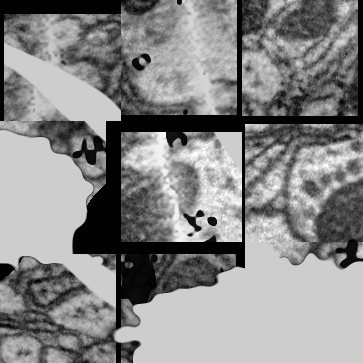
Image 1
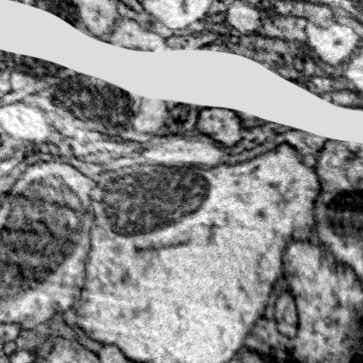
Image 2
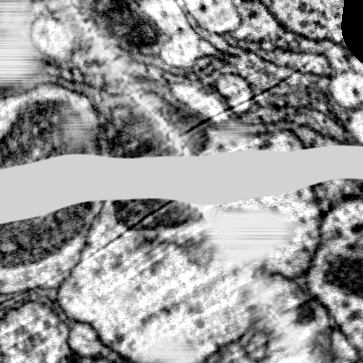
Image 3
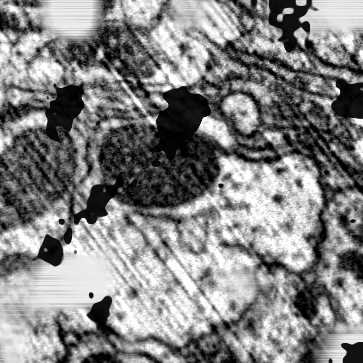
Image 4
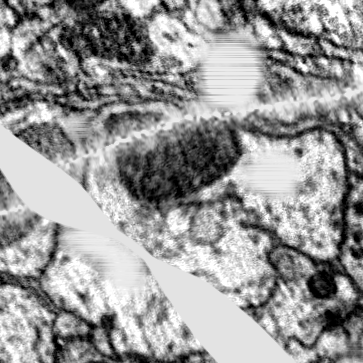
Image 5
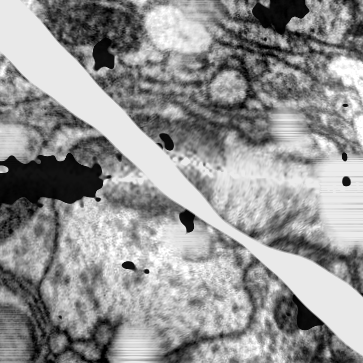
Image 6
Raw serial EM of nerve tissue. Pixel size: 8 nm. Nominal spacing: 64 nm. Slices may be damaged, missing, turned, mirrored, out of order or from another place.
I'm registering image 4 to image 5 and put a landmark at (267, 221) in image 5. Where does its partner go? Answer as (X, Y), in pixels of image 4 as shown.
(249, 237)

